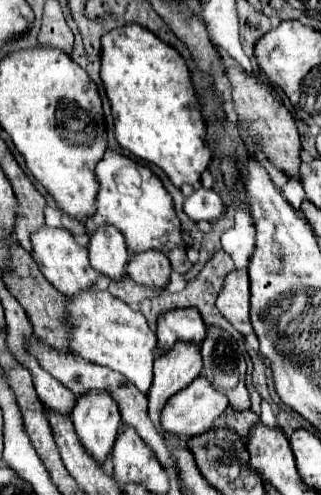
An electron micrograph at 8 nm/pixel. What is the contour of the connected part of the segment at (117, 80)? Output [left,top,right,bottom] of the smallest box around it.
[102,25,212,187]

